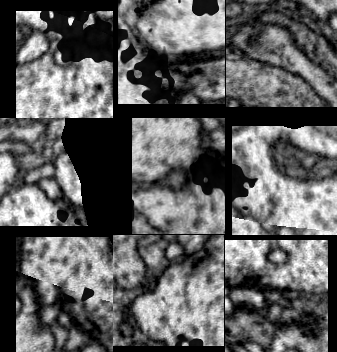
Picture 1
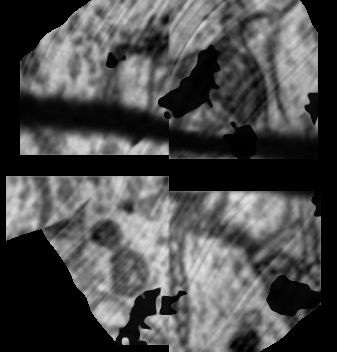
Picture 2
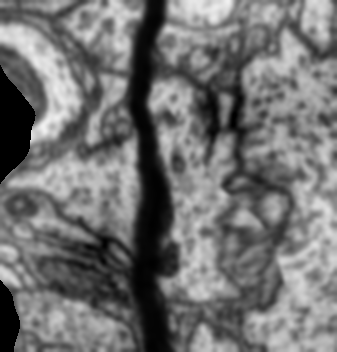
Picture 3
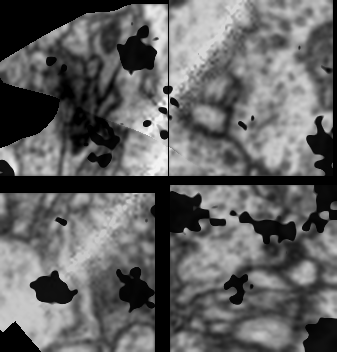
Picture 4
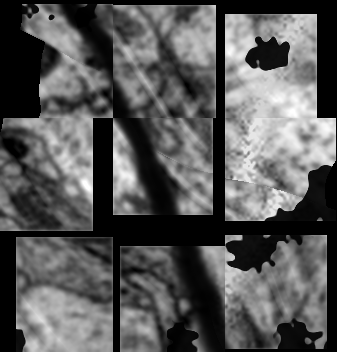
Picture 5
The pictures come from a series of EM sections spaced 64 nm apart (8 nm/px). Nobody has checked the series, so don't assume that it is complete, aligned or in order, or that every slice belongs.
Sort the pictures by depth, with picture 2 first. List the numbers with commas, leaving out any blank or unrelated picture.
2, 4, 1, 5, 3

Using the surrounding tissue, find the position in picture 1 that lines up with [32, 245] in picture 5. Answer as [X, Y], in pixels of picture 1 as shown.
[239, 82]

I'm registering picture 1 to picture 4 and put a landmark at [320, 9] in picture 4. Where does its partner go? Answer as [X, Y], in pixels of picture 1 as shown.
[253, 142]

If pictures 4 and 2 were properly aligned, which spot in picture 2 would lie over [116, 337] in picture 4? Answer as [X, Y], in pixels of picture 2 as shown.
[219, 31]

